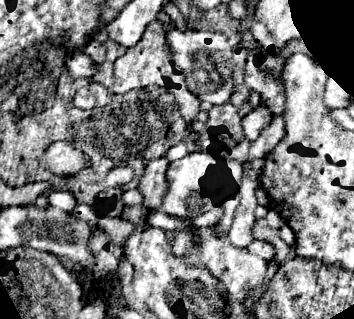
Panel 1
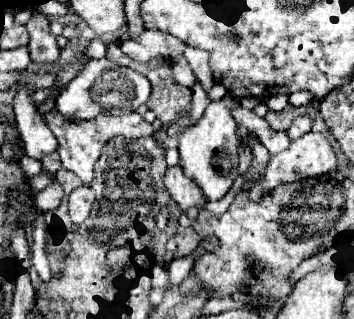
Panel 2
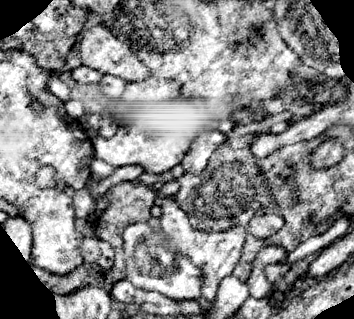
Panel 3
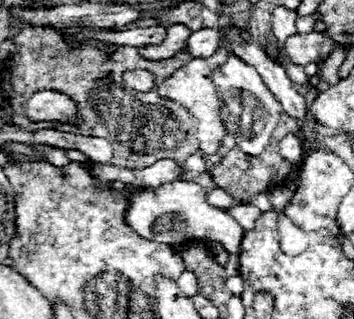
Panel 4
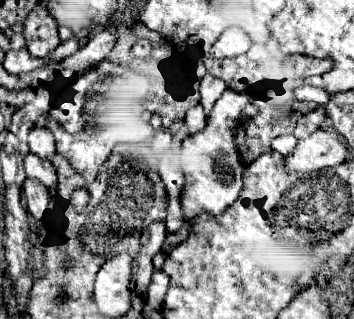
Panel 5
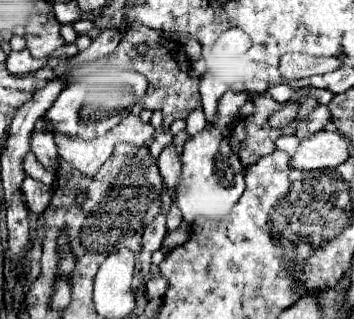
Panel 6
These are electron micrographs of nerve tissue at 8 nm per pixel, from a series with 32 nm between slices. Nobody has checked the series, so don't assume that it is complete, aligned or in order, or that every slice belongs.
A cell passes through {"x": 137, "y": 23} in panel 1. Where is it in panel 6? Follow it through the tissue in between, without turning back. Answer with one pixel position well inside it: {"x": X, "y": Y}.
{"x": 43, "y": 145}

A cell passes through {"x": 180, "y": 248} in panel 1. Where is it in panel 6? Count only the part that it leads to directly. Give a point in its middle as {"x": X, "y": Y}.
{"x": 324, "y": 150}

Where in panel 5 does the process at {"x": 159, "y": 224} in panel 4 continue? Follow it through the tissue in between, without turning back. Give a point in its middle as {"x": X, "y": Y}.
{"x": 213, "y": 167}

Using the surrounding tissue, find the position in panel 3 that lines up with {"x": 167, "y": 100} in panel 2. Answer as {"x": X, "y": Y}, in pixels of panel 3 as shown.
{"x": 132, "y": 204}

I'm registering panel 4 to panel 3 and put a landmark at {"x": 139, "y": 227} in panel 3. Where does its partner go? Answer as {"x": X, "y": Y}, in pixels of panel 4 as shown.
{"x": 244, "y": 149}

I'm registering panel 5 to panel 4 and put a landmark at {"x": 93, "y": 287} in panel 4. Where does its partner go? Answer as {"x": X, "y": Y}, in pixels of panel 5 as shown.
{"x": 289, "y": 238}

